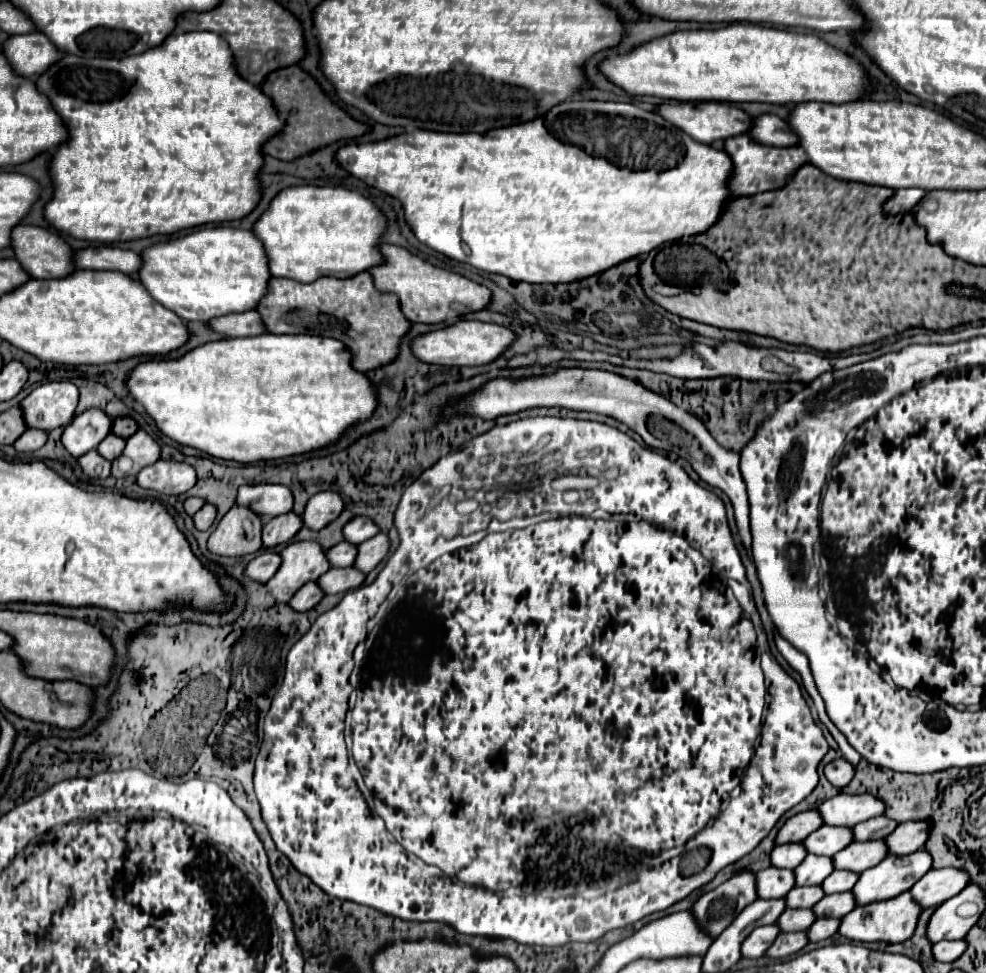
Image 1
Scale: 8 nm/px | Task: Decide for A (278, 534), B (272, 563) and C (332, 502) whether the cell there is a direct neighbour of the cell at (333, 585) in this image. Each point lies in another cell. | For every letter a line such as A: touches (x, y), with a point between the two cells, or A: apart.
A: apart
B: apart
C: apart

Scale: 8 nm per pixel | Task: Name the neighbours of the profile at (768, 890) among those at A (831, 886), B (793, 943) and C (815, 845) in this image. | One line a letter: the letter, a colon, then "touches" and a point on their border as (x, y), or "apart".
A: apart
B: apart
C: apart

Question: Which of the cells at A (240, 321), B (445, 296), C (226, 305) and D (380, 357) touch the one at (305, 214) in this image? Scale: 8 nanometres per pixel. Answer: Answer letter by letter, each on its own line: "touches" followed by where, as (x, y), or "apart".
A: apart
B: touches (380, 255)
C: touches (264, 251)
D: touches (329, 275)

